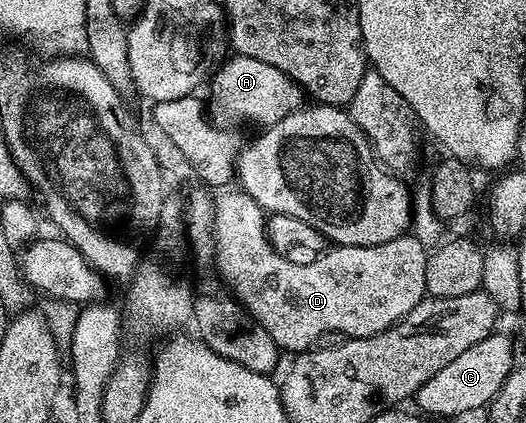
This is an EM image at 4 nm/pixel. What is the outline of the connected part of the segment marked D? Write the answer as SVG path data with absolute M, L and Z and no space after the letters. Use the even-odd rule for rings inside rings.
M222 190L214 196L214 262L213 267L216 269L217 275L223 284L226 285L231 296L235 300L241 302L246 313L256 322L260 322L260 326L264 326L264 330L268 330L268 334L272 334L272 338L278 344L279 349L290 351L290 354L305 352L317 345L318 340L325 332L339 332L337 335L342 338L364 338L372 334L380 334L384 330L388 330L400 318L404 318L404 314L408 314L408 310L412 310L427 295L426 290L426 261L428 259L428 249L420 246L420 242L412 234L403 234L392 238L388 242L380 242L376 246L348 246L340 244L337 246L327 247L326 251L319 252L312 260L306 260L303 264L300 262L292 262L288 258L280 258L280 254L276 254L276 250L268 242L266 237L266 218L267 213L263 208L248 195L247 192L241 190L233 190L234 192L226 192L230 190Z

